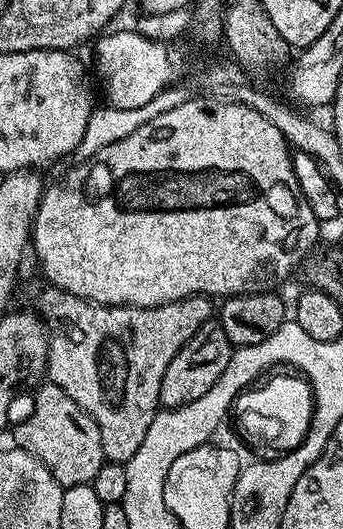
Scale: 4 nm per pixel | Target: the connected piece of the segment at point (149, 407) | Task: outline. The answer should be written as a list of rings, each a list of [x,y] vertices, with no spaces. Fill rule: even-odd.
[[[47,288],[41,313],[44,318],[55,320],[47,350],[46,374],[50,384],[61,387],[65,395],[95,419],[101,431],[104,458],[111,463],[126,463],[137,447],[145,443],[145,431],[149,431],[149,423],[153,423],[155,414],[160,412],[161,381],[165,379],[165,371],[169,371],[169,363],[173,363],[177,351],[197,335],[199,328],[212,320],[212,298],[192,295],[168,305],[142,309],[132,305],[96,305],[94,301],[83,301],[62,289]]]

